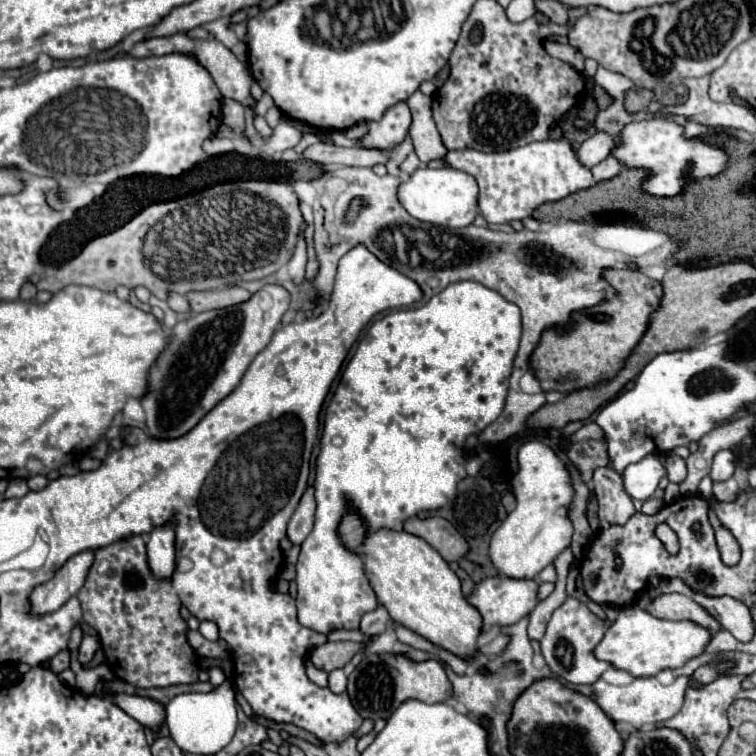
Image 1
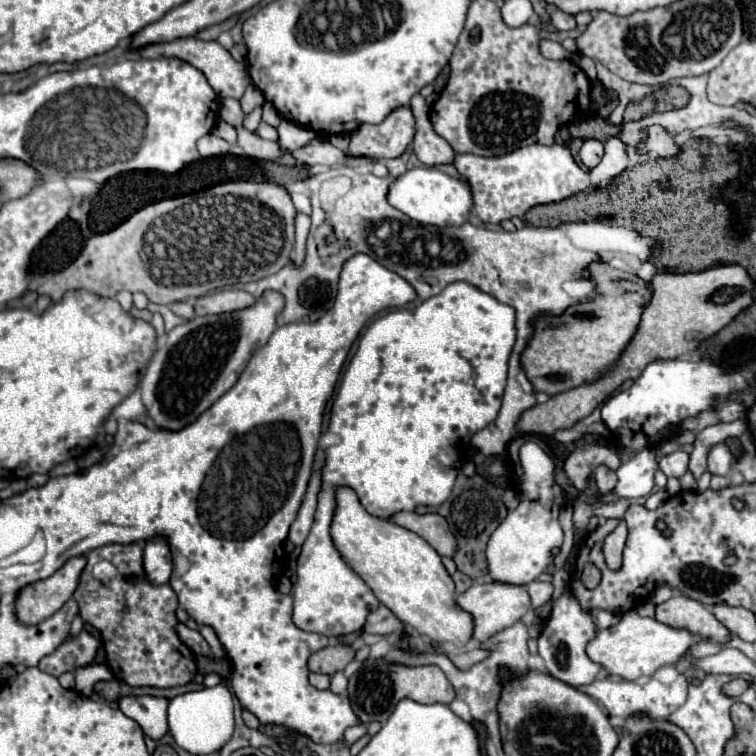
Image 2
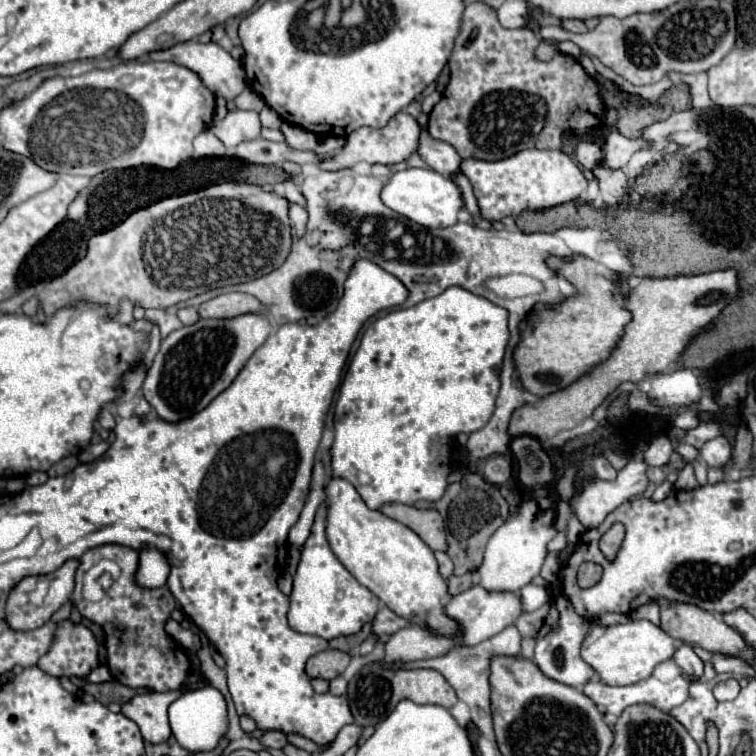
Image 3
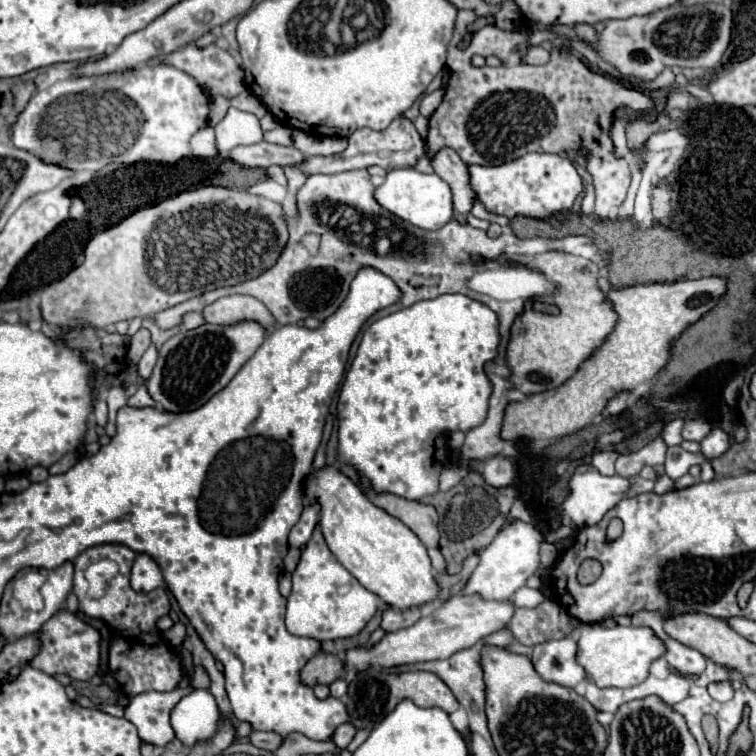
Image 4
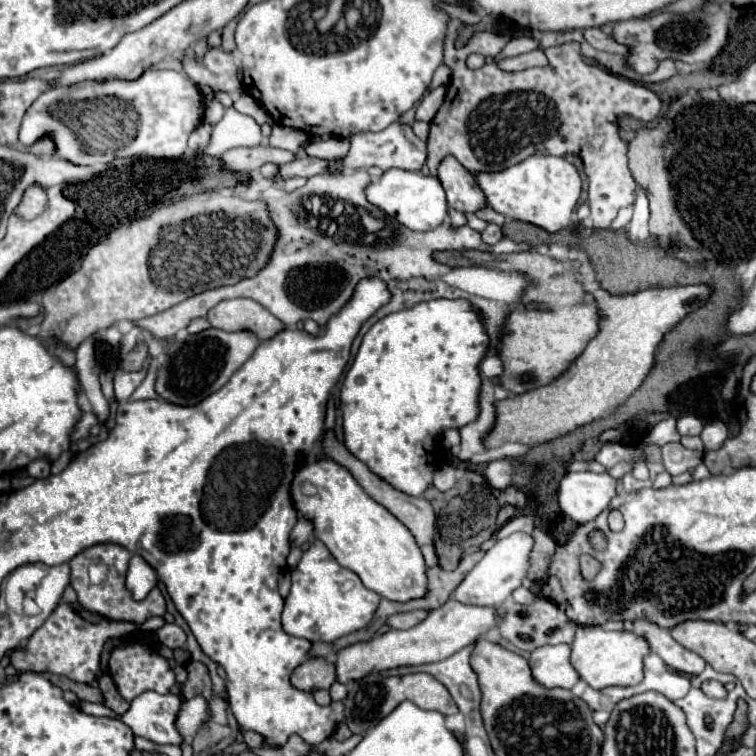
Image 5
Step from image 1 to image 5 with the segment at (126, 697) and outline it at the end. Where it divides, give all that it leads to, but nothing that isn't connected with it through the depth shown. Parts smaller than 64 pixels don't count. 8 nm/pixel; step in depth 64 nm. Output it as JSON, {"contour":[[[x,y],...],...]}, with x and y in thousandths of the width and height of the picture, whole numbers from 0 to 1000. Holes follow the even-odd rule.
{"contour":[[[190,915],[172,929],[161,952],[177,966],[180,974],[196,976],[204,984],[241,984],[241,974],[230,960],[238,931],[235,918]]]}

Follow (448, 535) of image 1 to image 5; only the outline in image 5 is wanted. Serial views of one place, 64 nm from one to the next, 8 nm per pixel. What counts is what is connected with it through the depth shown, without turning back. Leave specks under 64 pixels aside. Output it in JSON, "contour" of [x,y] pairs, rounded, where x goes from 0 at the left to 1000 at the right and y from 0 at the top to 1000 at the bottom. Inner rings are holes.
{"contour":[[[434,571],[434,574],[429,574],[429,582],[426,582],[426,587],[429,587],[429,595],[431,595],[431,603],[437,606],[437,608],[442,608],[442,611],[447,611],[450,616],[455,616],[458,622],[463,622],[463,627],[471,632],[471,638],[481,646],[481,651],[492,659],[492,661],[497,661],[500,667],[505,667],[516,680],[521,680],[545,706],[548,706],[548,712],[550,712],[550,717],[556,720],[556,722],[563,722],[563,720],[574,720],[574,696],[577,696],[577,683],[574,683],[574,675],[571,675],[571,667],[566,664],[566,661],[561,661],[561,659],[545,659],[545,656],[540,656],[540,653],[534,653],[534,651],[526,651],[526,648],[521,648],[516,640],[508,640],[508,635],[503,635],[497,627],[492,627],[492,624],[487,624],[487,619],[476,611],[476,608],[471,608],[458,593],[455,593],[455,587],[452,585],[447,585],[444,582],[444,577],[442,577],[442,571]]]}

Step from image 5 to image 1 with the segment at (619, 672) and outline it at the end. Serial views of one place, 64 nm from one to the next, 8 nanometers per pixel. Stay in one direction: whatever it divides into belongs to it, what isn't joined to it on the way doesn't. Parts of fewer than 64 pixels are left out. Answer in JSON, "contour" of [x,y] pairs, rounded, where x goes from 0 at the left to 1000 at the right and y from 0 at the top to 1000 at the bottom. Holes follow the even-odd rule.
{"contour":[[[833,799],[820,804],[820,815],[802,833],[796,849],[786,857],[786,868],[791,873],[802,873],[815,884],[831,886],[839,894],[868,894],[873,886],[892,886],[905,881],[910,873],[926,868],[937,849],[942,847],[942,833],[913,823],[913,820],[876,820],[868,817],[844,799]]]}

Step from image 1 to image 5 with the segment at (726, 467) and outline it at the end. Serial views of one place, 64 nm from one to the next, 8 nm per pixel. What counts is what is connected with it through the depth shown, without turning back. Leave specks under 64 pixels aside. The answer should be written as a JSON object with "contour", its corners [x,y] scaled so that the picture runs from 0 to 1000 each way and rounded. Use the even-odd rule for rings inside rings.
{"contour":[[[947,556],[942,561],[934,561],[926,579],[931,585],[931,595],[950,595],[950,593],[955,593],[958,582],[963,579],[963,569],[955,556]]]}

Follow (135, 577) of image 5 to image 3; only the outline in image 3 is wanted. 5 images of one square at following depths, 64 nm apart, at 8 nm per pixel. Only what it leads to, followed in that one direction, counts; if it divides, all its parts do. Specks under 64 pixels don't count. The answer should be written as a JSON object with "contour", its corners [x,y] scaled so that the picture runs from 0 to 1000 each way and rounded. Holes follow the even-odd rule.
{"contour":[[[193,725],[185,730],[185,749],[180,767],[190,778],[212,778],[220,772],[225,759],[222,738],[209,725]]]}

